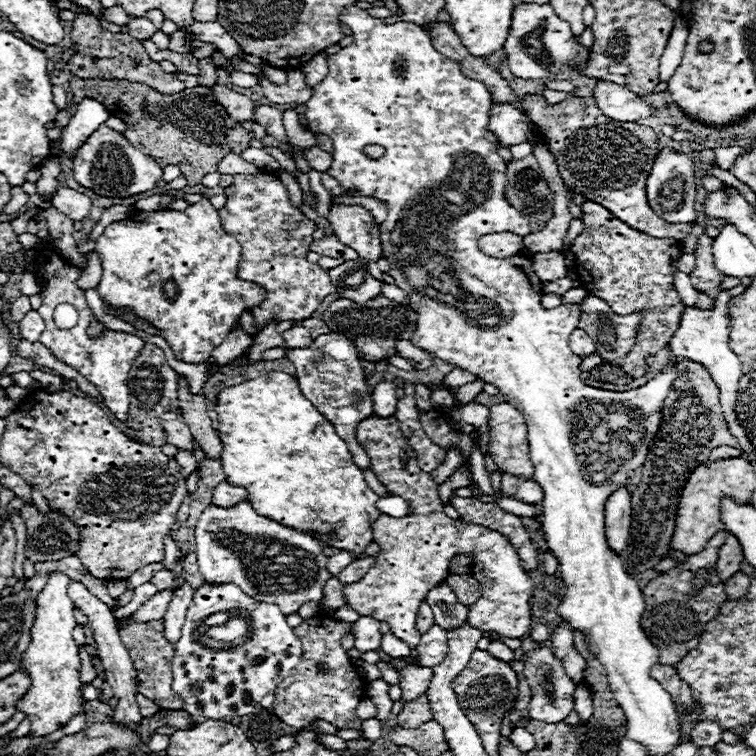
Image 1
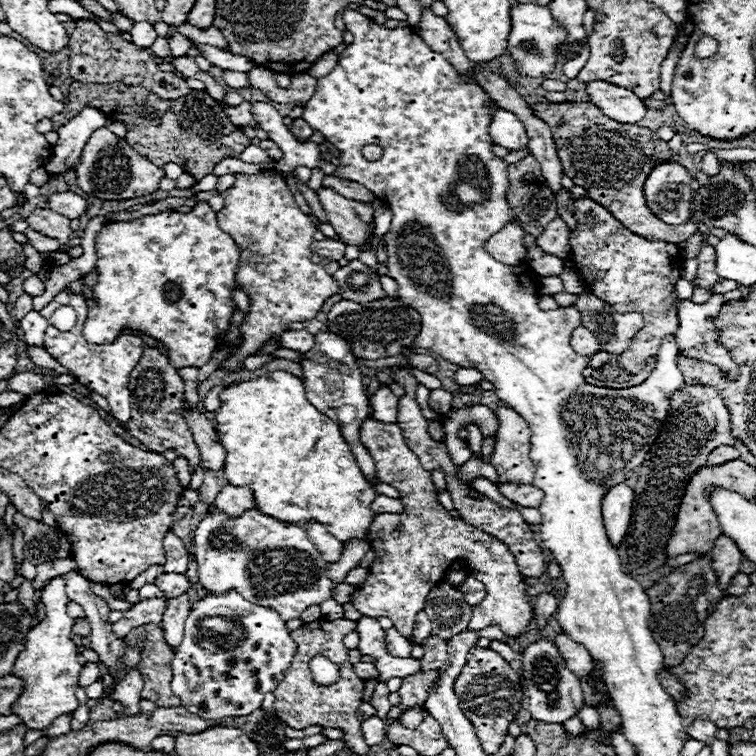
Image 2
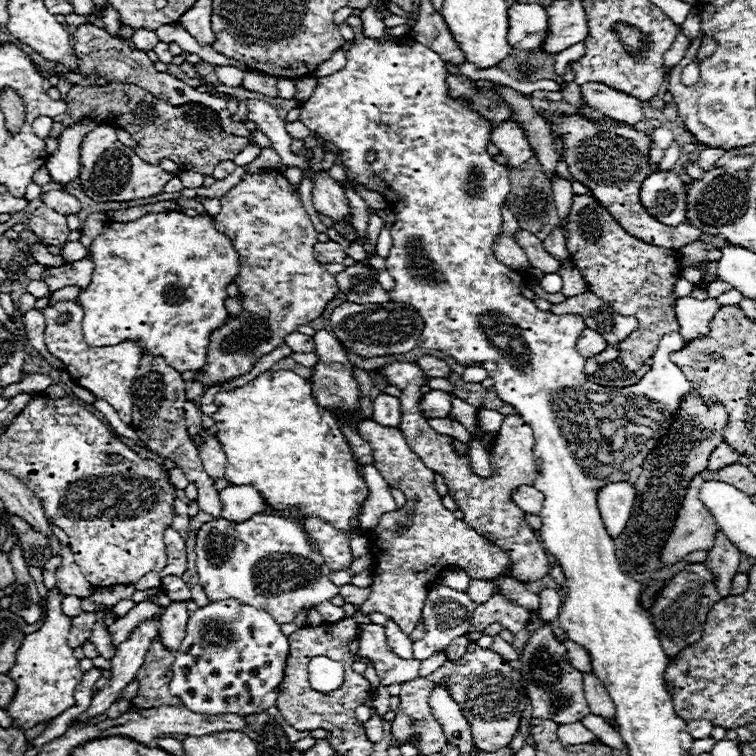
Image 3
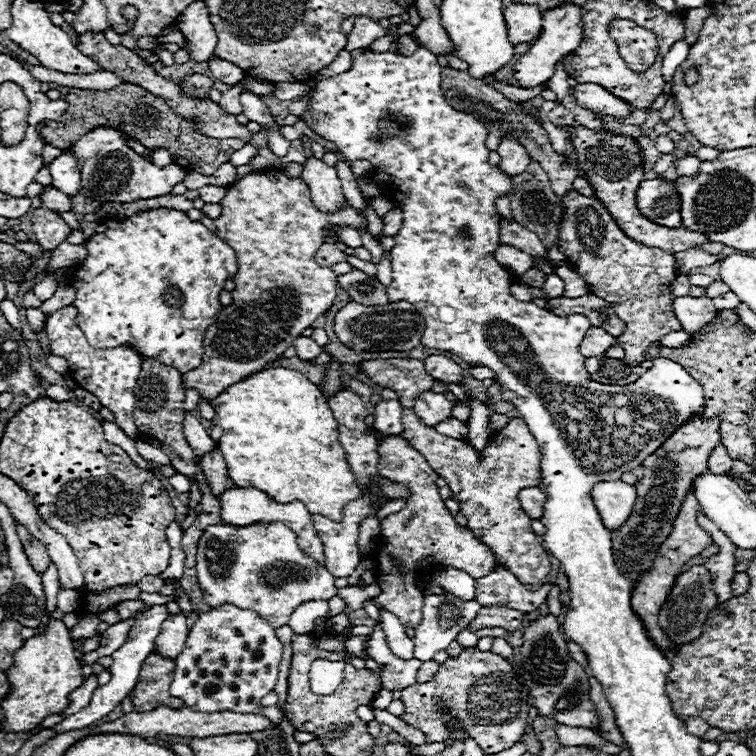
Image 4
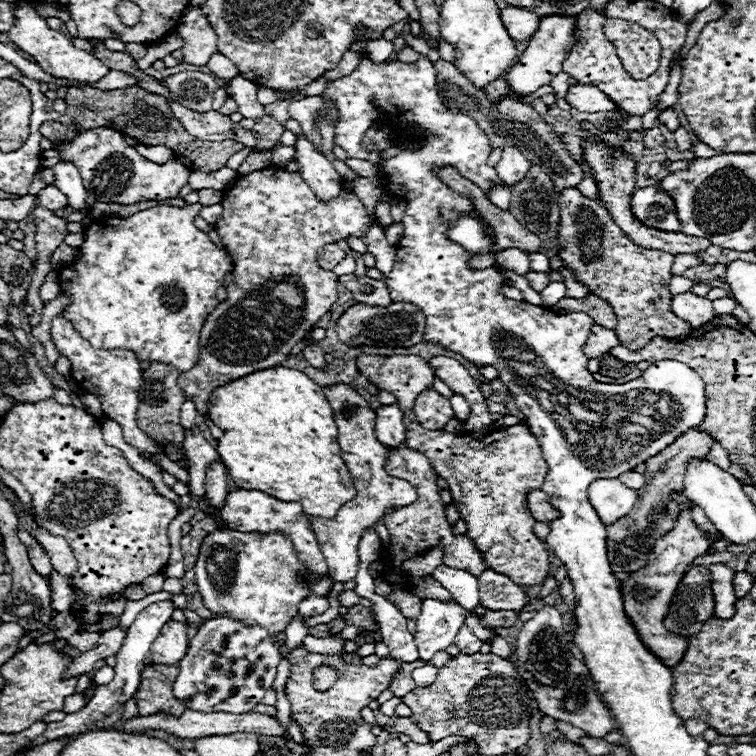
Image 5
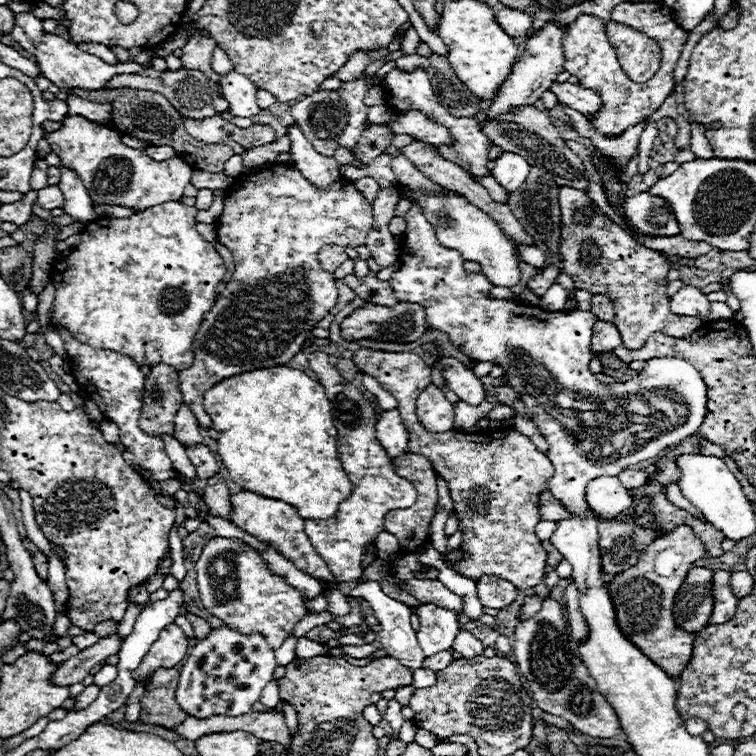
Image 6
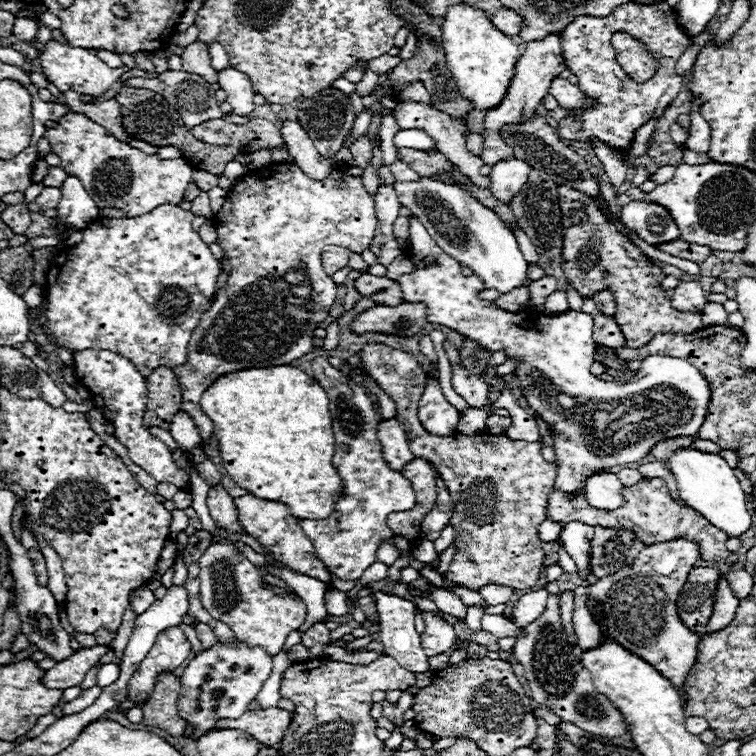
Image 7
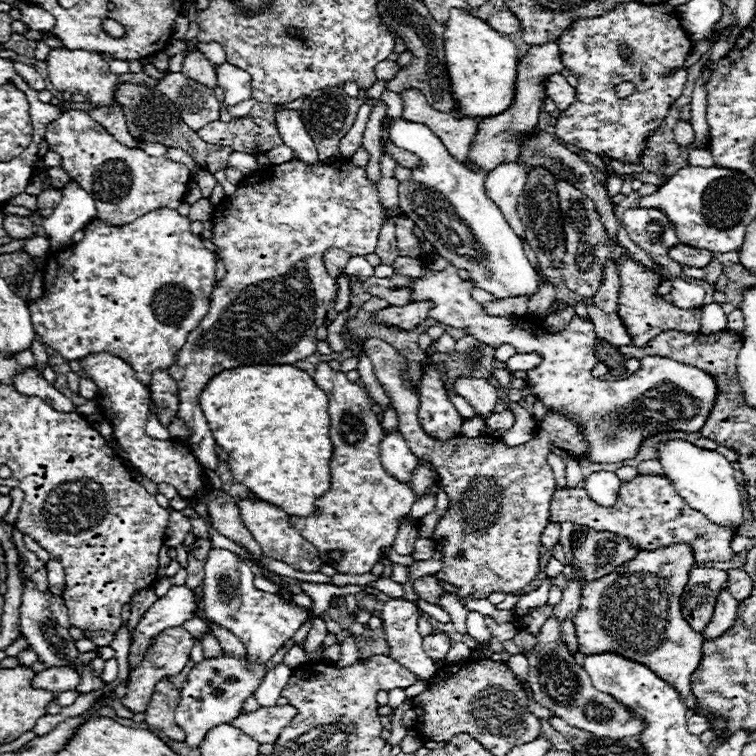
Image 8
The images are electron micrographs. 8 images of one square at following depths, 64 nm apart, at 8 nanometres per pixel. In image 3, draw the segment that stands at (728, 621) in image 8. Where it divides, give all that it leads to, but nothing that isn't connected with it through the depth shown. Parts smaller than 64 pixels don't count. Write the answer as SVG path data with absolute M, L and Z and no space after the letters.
M716 532L714 548L710 550L704 566L714 574L716 578L714 584L722 598L730 596L730 584L732 578L736 576L738 564L740 564L740 550L730 540L726 540L722 532Z

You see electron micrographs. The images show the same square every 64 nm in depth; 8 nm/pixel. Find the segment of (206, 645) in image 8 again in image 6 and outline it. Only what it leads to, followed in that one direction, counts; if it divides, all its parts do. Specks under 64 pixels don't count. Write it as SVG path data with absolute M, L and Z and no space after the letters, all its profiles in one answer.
M188 614L186 616L188 620L190 620L190 624L192 624L192 628L194 628L194 634L196 634L196 638L200 640L200 638L206 638L208 634L210 634L210 624L206 622L206 620L202 620L202 618L198 618L198 616L192 616L192 614Z

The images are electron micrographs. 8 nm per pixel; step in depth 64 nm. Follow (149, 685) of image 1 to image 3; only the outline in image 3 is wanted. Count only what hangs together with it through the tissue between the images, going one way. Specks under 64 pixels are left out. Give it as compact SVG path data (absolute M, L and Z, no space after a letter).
M156 638L138 672L140 688L132 702L136 710L156 708L156 706L164 706L164 704L168 704L168 706L182 704L168 690L168 684L172 680L172 664L174 664L174 656L160 644L160 638Z

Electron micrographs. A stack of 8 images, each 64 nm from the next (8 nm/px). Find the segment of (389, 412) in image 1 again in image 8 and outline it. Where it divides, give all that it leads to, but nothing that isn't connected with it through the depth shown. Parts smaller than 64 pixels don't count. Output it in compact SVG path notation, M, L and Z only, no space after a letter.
M400 432L388 434L382 440L382 464L384 470L396 480L412 486L412 472L418 466L418 458L408 450Z

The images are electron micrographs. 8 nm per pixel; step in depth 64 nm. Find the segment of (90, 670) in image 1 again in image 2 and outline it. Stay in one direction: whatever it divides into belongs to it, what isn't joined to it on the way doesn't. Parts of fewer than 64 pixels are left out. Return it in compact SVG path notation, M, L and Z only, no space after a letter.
M88 664L88 666L84 666L82 672L80 672L78 686L80 686L80 688L86 688L86 686L90 686L92 682L96 682L98 678L100 678L100 670L98 670L98 666L96 666L96 664Z

